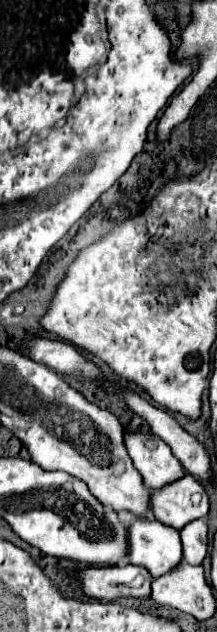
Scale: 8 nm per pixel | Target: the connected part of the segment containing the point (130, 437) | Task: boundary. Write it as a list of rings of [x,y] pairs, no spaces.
[[[125,431],[123,443],[127,447],[129,457],[133,459],[135,469],[141,473],[143,483],[149,489],[159,489],[185,475],[185,469],[179,459],[171,453],[169,445],[157,435]]]

